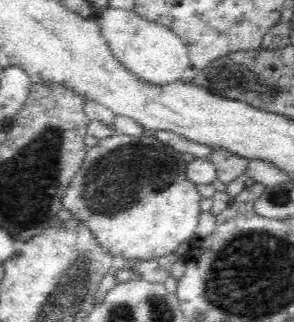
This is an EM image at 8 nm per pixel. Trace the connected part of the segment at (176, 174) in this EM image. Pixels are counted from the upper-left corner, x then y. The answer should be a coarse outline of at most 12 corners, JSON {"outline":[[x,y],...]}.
{"outline":[[105,136],[62,193],[112,256],[171,255],[201,219],[190,160]]}

